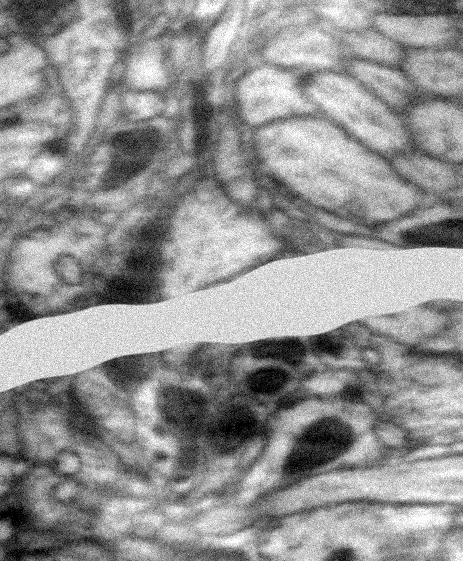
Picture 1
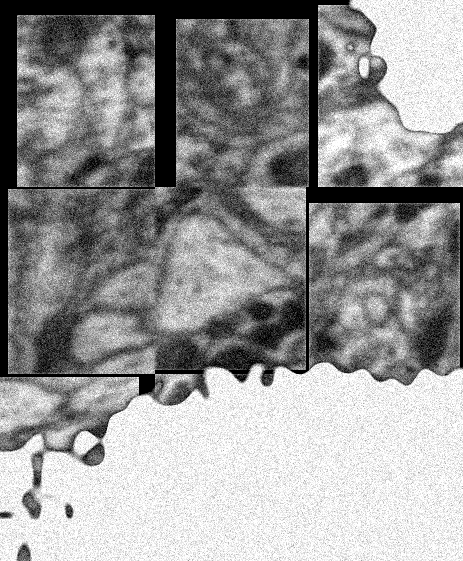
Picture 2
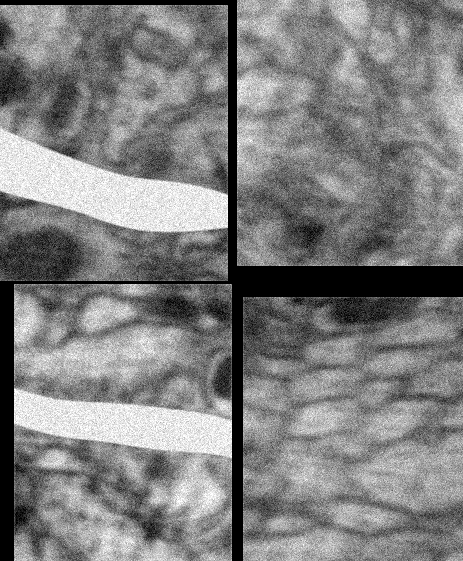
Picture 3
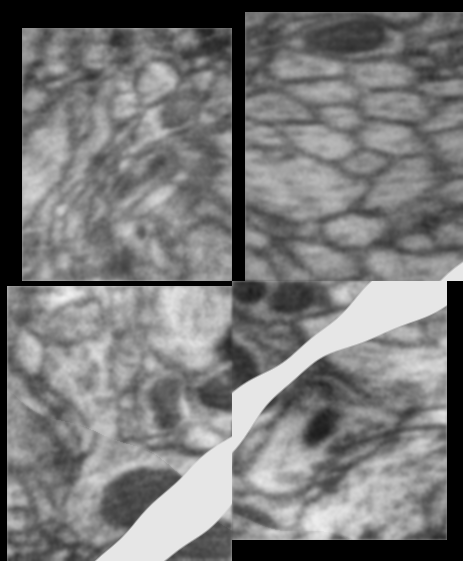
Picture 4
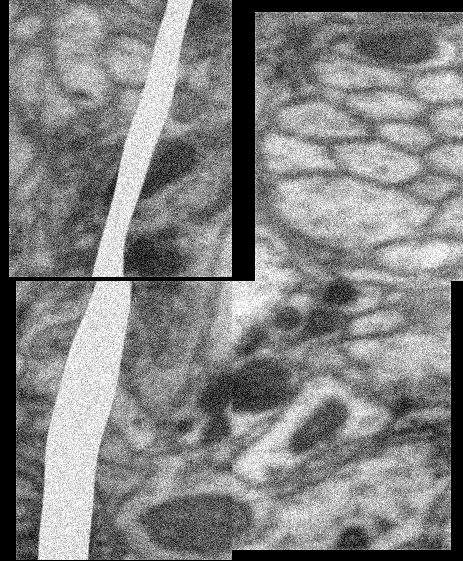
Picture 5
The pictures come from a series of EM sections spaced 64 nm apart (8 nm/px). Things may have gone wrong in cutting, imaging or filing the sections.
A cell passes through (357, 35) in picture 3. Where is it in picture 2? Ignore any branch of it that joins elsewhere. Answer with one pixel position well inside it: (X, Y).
(145, 80)

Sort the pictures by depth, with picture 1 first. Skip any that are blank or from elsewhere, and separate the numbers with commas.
1, 2, 5, 4, 3

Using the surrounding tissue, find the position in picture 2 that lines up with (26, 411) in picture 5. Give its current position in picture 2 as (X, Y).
(196, 70)

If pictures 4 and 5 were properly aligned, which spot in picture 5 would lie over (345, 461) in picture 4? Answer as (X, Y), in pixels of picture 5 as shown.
(333, 461)

